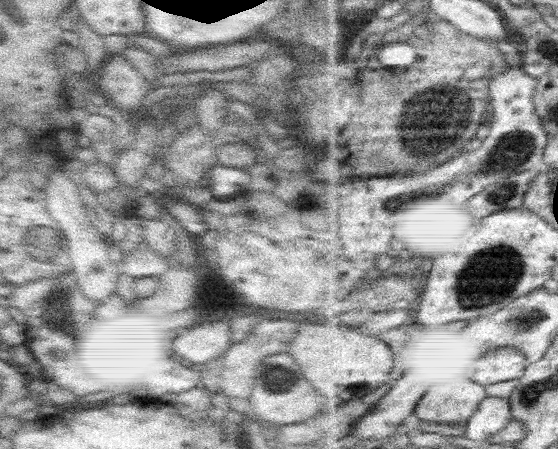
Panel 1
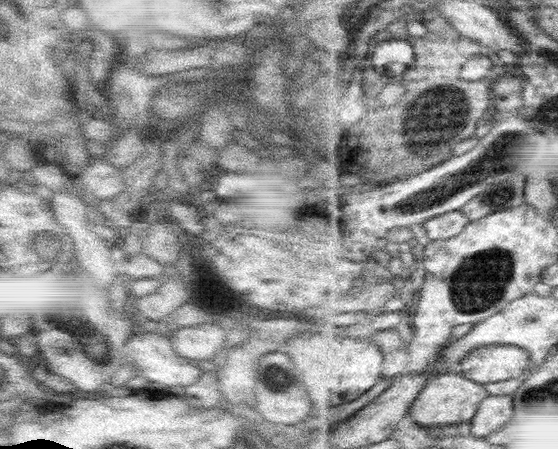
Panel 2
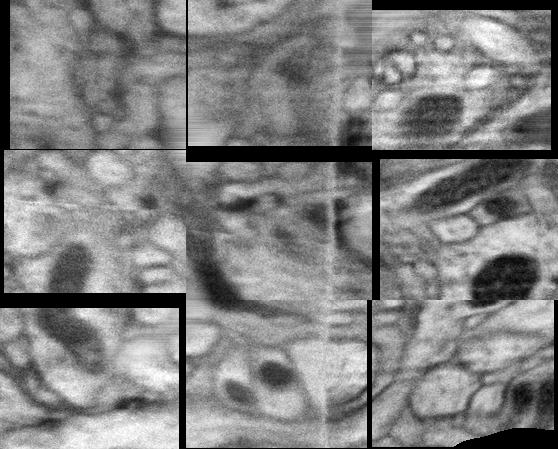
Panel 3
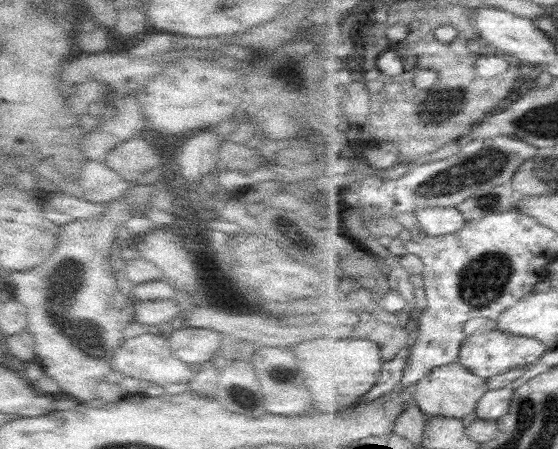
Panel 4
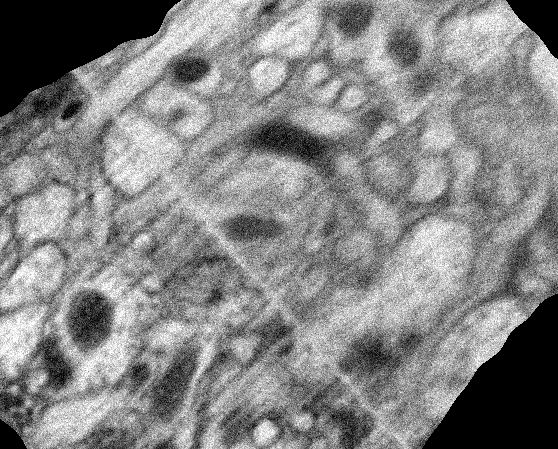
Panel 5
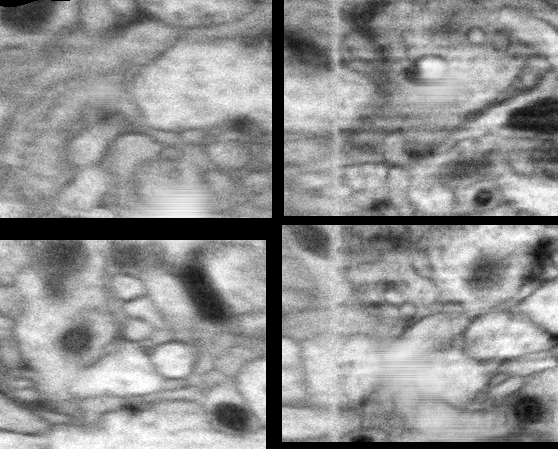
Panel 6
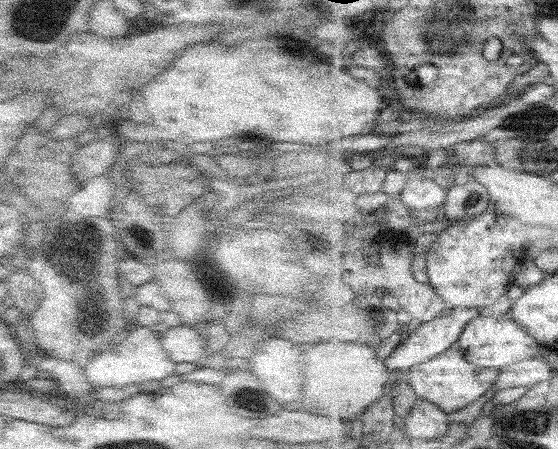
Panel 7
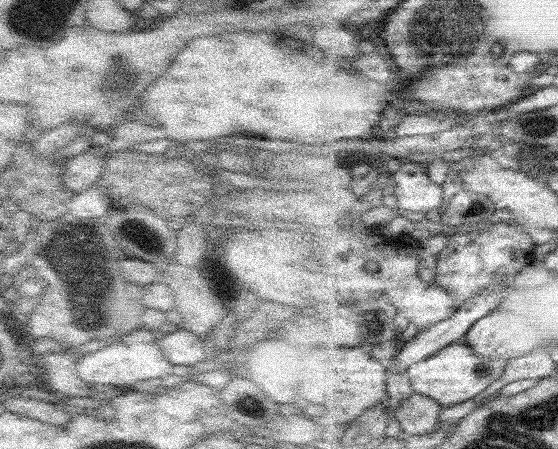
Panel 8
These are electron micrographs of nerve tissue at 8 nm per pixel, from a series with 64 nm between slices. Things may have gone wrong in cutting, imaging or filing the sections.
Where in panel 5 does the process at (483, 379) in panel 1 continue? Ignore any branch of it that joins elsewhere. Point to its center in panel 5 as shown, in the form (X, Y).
(38, 273)

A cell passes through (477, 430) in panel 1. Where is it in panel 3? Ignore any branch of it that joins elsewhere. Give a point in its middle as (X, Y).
(490, 399)

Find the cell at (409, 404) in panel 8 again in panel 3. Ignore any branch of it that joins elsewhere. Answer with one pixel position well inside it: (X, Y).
(440, 433)

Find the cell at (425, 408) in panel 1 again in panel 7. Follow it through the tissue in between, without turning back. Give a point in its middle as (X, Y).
(451, 382)

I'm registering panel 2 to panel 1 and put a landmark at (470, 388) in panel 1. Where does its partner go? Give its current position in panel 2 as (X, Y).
(470, 390)

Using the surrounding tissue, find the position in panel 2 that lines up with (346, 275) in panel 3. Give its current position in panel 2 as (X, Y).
(349, 264)

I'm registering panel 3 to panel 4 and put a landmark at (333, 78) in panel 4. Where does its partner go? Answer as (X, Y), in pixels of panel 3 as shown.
(340, 72)

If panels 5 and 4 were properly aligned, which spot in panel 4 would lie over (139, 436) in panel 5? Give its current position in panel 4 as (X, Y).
(524, 158)

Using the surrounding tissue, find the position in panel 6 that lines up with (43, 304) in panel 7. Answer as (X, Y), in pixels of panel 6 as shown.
(29, 314)

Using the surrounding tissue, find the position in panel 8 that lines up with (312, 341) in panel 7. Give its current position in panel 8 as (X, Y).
(308, 345)

